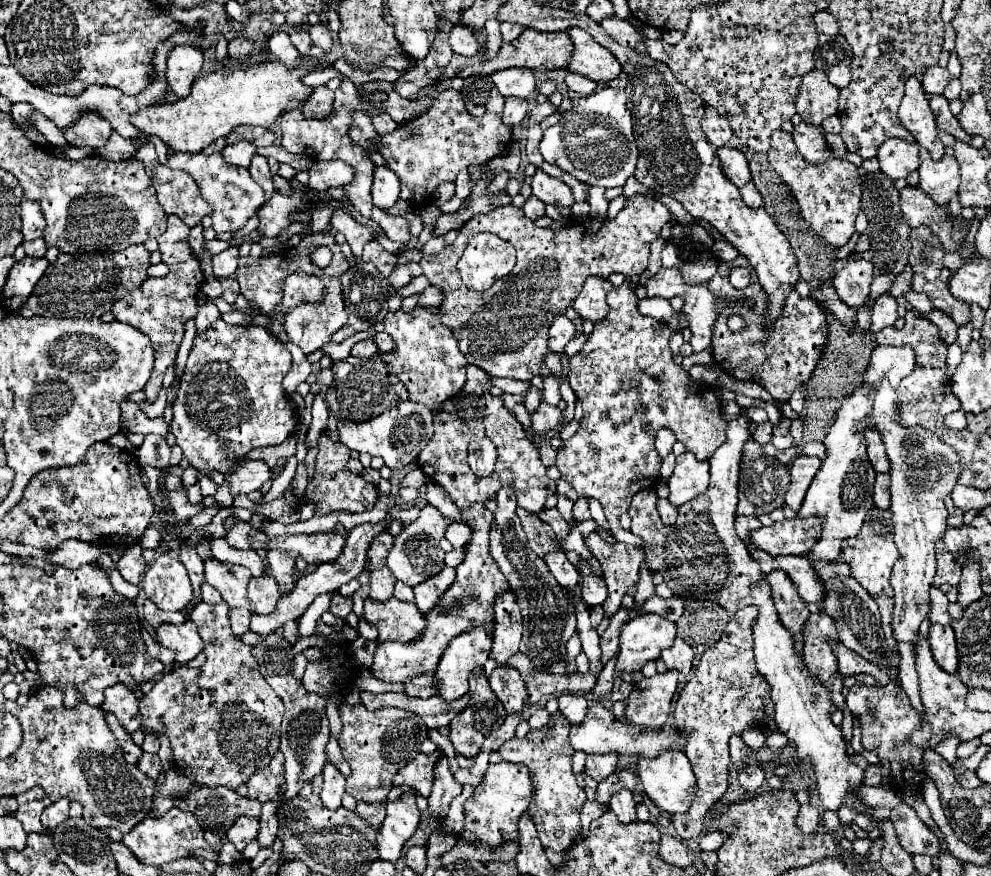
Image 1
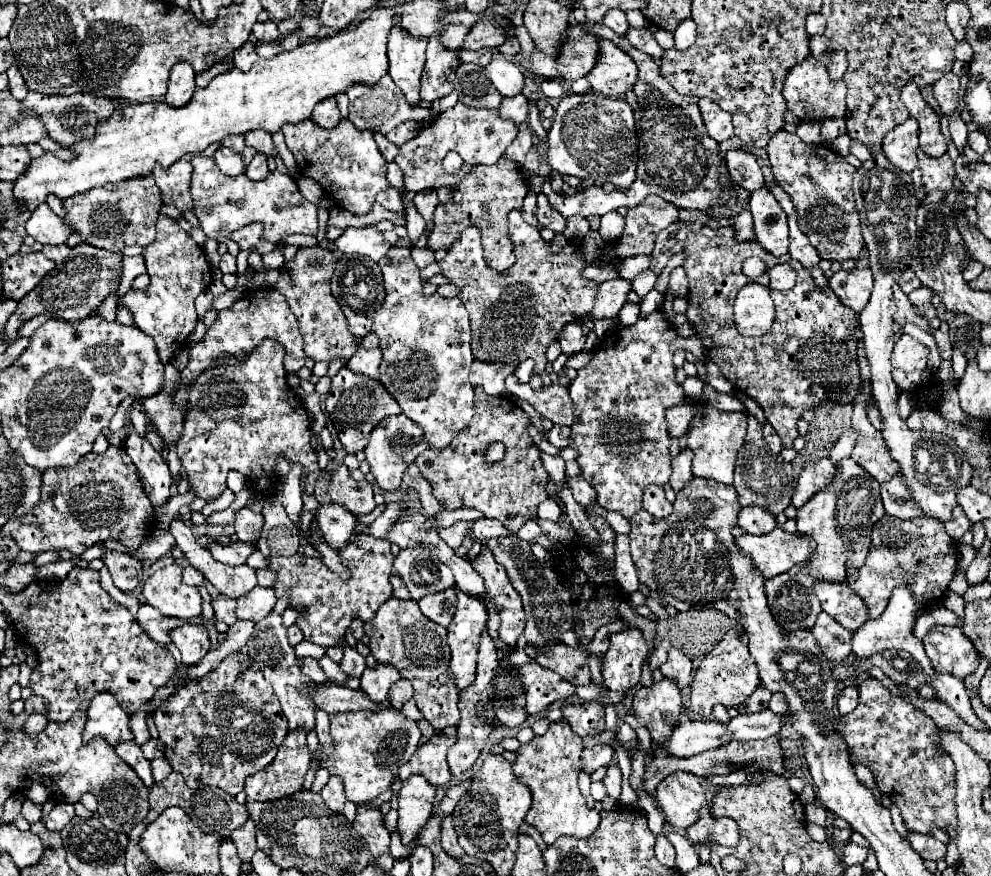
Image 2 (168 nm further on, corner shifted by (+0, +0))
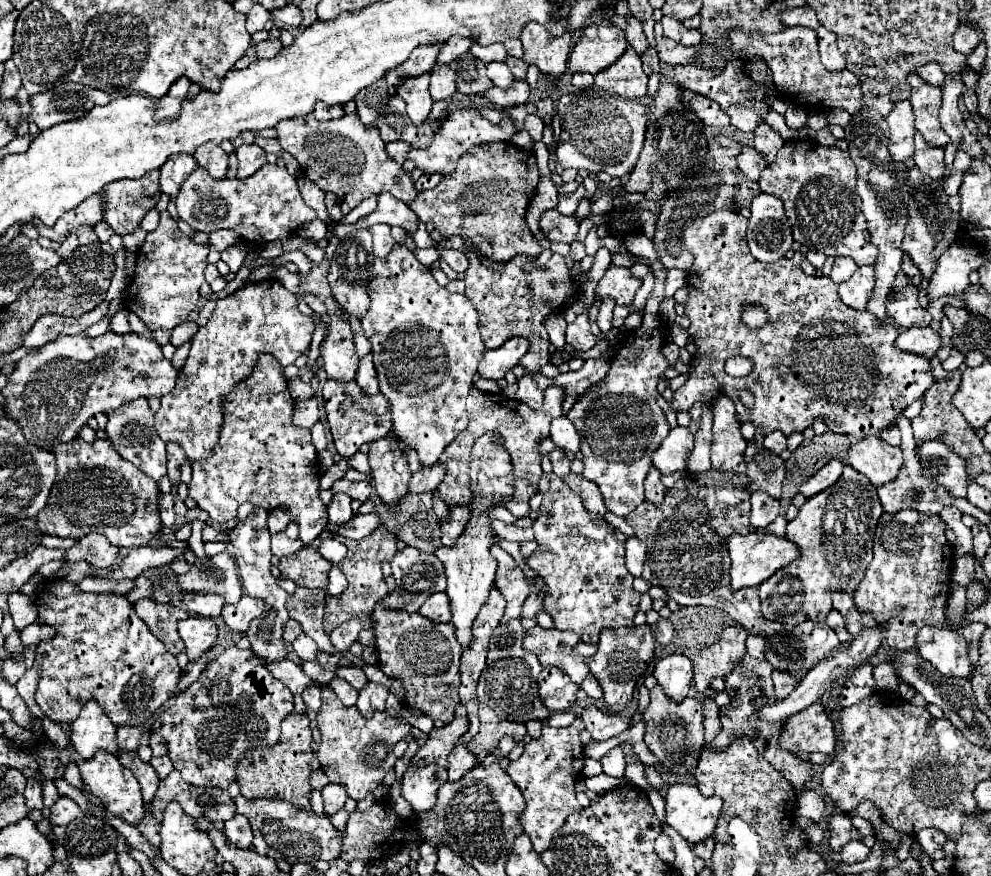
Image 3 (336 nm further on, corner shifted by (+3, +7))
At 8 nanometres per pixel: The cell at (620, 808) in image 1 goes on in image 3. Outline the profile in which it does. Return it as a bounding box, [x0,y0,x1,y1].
[600,747,626,777]

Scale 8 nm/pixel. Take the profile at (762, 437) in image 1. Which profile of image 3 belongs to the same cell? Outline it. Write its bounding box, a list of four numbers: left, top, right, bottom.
[764,431,786,455]

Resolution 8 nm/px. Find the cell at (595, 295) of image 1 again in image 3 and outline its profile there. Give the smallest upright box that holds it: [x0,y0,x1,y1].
[596,265,642,305]

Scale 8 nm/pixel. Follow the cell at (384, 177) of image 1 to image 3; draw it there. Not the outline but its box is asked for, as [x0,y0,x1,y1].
[360,193,418,235]

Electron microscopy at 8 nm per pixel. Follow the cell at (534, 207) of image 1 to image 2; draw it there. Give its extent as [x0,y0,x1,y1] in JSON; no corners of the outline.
[537,194,567,234]

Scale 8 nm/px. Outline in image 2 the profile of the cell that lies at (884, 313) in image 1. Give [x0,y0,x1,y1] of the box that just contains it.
[893,284,929,330]

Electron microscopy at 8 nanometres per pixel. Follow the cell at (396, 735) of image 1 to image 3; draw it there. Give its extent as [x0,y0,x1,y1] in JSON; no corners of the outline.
[316,687,412,801]

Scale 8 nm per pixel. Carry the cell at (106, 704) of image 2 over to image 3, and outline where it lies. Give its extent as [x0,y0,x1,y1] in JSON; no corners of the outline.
[72,699,116,759]

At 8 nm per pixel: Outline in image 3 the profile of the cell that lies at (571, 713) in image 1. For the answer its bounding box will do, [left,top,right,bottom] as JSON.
[580,705,632,741]

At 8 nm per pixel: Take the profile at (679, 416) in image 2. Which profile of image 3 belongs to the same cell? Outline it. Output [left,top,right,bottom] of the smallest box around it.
[670,211,936,439]

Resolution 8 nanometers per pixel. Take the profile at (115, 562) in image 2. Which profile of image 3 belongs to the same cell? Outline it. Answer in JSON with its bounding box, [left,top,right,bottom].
[64,535,120,571]

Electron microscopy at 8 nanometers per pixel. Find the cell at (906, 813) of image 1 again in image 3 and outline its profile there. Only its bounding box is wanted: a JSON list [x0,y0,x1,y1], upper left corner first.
[914,829,946,855]

